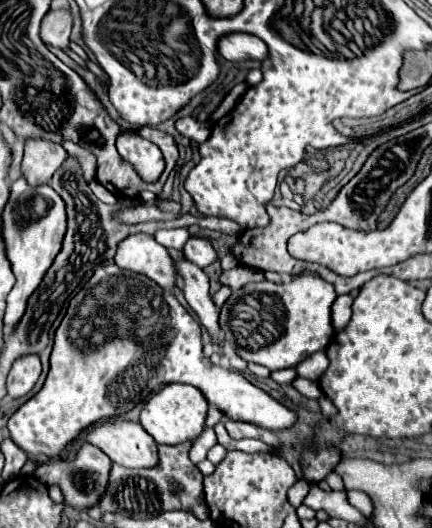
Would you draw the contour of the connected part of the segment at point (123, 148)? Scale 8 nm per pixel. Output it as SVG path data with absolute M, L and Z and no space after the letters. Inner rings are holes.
M129 130L129 134L119 136L117 150L125 160L129 160L135 166L139 176L147 182L157 180L165 168L161 150L149 140L143 140L141 136L137 136L135 130Z

